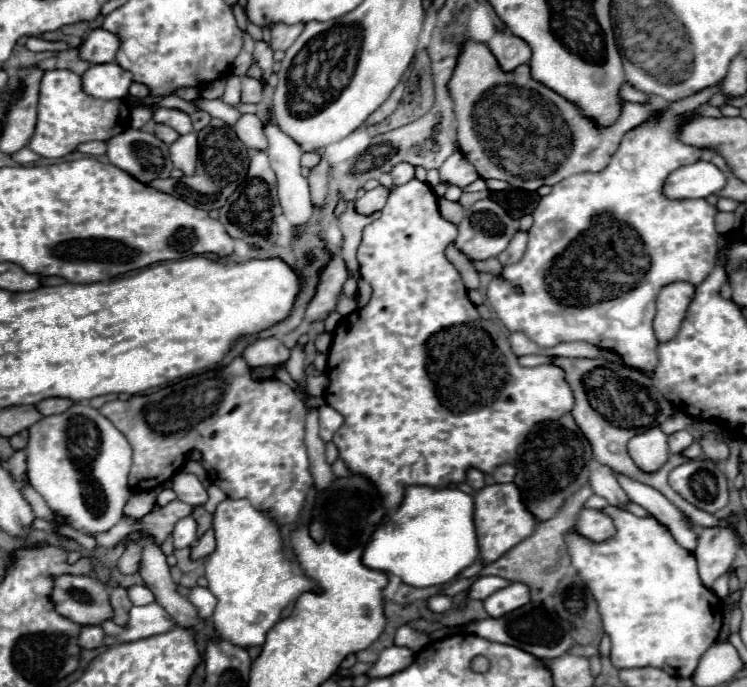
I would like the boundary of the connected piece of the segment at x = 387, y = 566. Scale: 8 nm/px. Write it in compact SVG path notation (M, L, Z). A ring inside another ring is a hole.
M407 486L399 508L387 518L383 518L383 522L375 528L371 540L365 544L361 560L367 568L379 570L387 576L397 576L401 582L415 586L415 588L445 584L479 558L479 544L477 544L477 534L475 534L475 526L471 518L473 518L473 498L469 494L455 490L455 488ZM387 524L397 524L395 534L385 532Z

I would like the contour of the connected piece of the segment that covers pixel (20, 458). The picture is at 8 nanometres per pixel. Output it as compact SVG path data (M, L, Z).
M19 450L19 452L15 452L13 454L13 458L9 458L9 472L11 472L11 476L19 482L19 484L23 484L25 482L25 468L27 468L27 454L25 454L25 450Z

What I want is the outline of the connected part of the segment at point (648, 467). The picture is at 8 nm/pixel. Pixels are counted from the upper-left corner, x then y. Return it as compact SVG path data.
M647 430L645 434L637 434L629 440L629 456L647 474L657 472L667 460L669 460L669 448L667 448L667 436L659 430Z

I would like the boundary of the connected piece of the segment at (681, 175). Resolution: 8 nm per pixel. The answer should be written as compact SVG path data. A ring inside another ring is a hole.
M695 162L671 172L665 180L663 194L671 200L707 198L709 194L717 194L725 186L725 178L727 174L721 172L715 164Z

